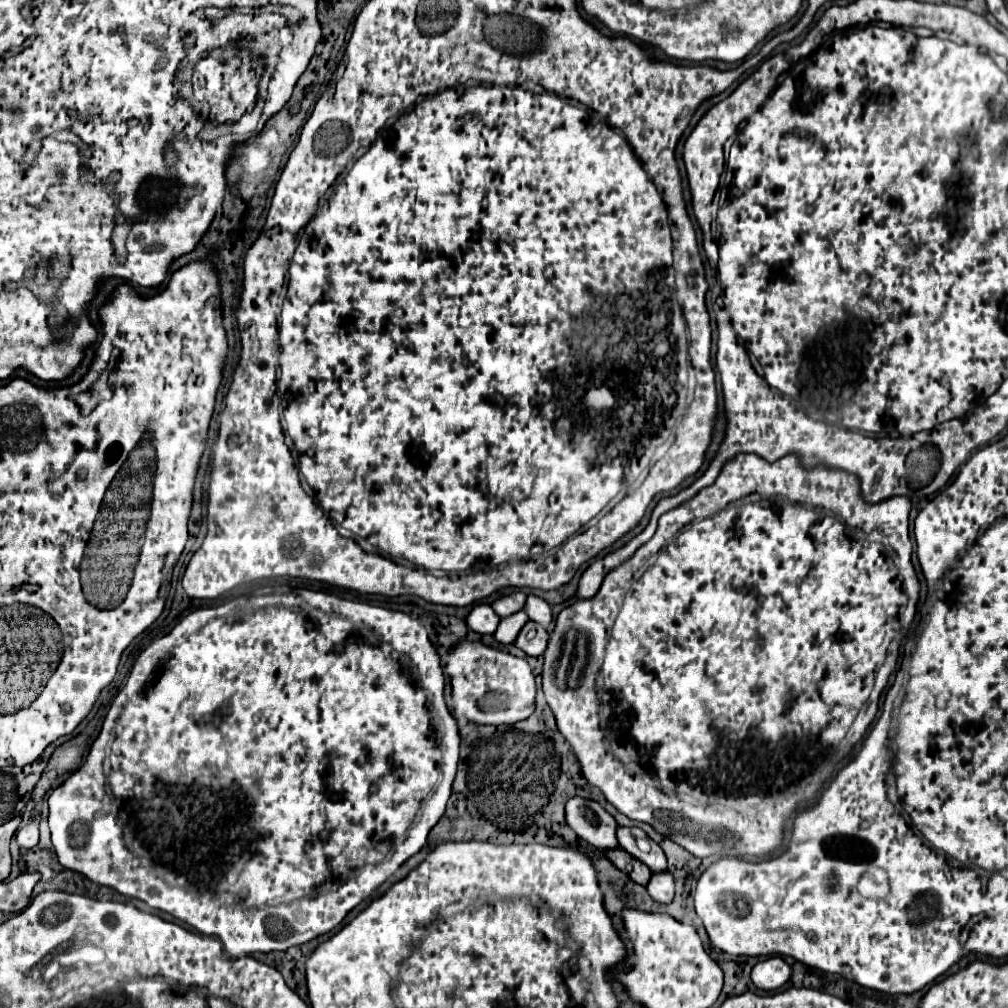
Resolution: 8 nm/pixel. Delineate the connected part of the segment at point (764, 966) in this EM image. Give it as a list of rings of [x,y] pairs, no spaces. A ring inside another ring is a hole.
[[[771,956],[767,960],[761,960],[753,966],[751,980],[761,990],[777,990],[791,978],[791,966],[779,958]]]

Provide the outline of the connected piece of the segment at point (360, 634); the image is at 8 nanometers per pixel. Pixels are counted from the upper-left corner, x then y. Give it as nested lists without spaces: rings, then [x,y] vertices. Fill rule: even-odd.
[[[286,585],[279,588],[269,592],[257,590],[251,596],[231,600],[217,608],[193,610],[167,636],[154,640],[149,648],[140,652],[126,684],[114,697],[83,766],[49,796],[51,838],[57,858],[65,868],[75,870],[101,886],[115,888],[119,894],[139,898],[151,908],[163,910],[173,918],[193,926],[201,934],[221,938],[223,950],[233,958],[255,952],[283,952],[339,926],[357,904],[361,904],[407,858],[425,846],[429,830],[445,814],[459,762],[461,740],[457,720],[451,716],[445,704],[445,676],[441,668],[441,656],[437,654],[437,648],[431,644],[427,630],[419,620],[413,620],[405,612],[371,606],[369,602],[343,600],[325,594],[324,590]],[[101,782],[106,782],[108,792],[101,792]],[[133,786],[145,788],[143,792],[133,794]],[[111,798],[123,804],[119,810],[123,808],[133,818],[137,840],[159,864],[159,874],[145,868],[141,858],[133,856],[125,848],[123,826],[118,822],[118,814],[109,808]],[[163,810],[167,810],[167,822],[159,822],[159,812]],[[169,888],[177,890],[179,894],[169,894]],[[303,900],[311,902],[311,910],[303,904]],[[293,902],[295,908],[275,908],[279,904]]]

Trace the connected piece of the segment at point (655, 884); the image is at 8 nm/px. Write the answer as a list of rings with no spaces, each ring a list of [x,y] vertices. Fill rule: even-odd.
[[[661,872],[661,874],[653,874],[651,882],[647,884],[647,892],[651,894],[651,898],[659,904],[667,904],[671,902],[671,898],[675,896],[675,882],[673,876],[669,872]]]

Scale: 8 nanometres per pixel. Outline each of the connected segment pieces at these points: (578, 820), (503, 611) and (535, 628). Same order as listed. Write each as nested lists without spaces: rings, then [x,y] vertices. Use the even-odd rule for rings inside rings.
[[[571,798],[565,806],[567,824],[581,836],[585,842],[593,844],[599,850],[619,848],[617,842],[617,822],[603,810],[601,804],[585,798]]]
[[[513,592],[513,594],[509,594],[509,596],[501,596],[499,600],[495,600],[495,602],[493,602],[493,610],[495,610],[499,616],[509,616],[509,614],[521,612],[525,600],[527,600],[527,594],[523,594],[523,592]]]
[[[527,622],[515,642],[515,646],[529,656],[541,656],[547,650],[547,644],[549,644],[549,632],[535,622]]]

